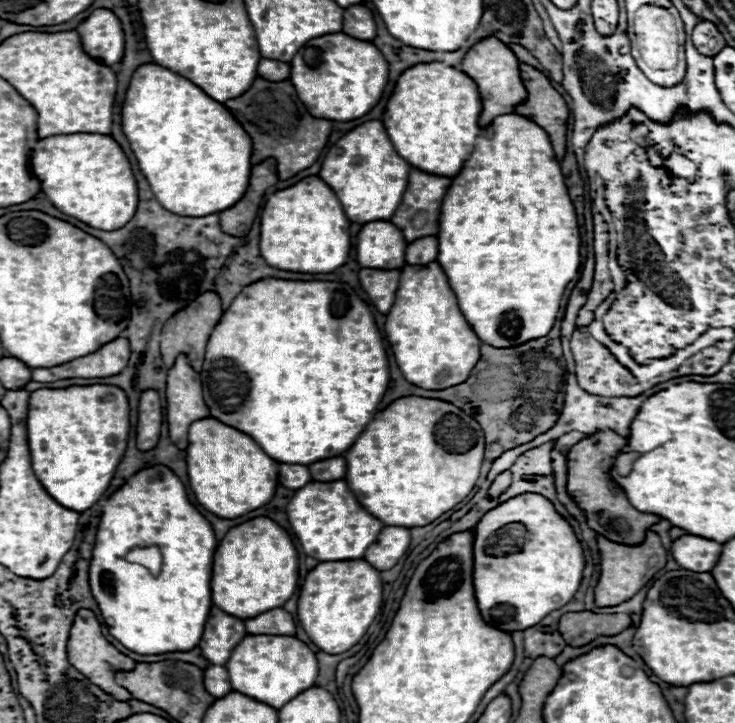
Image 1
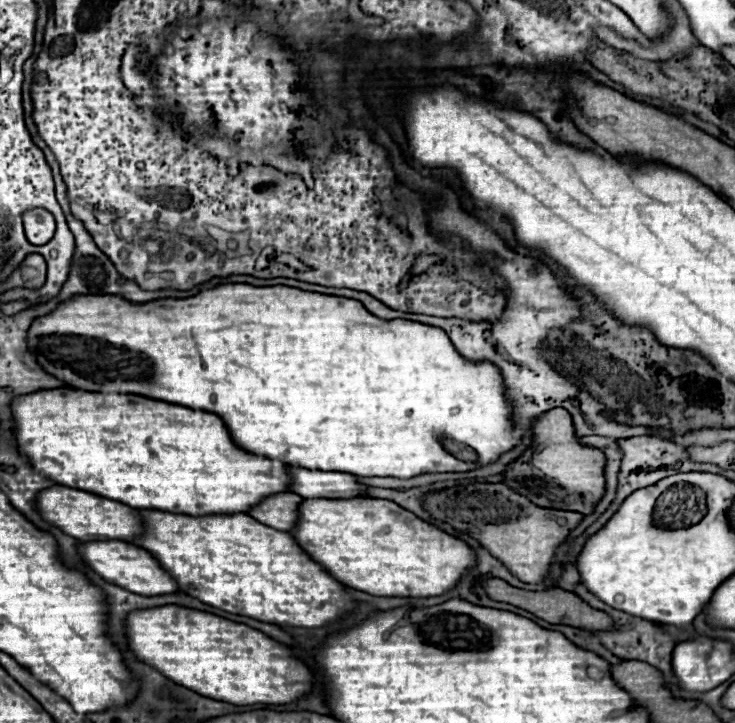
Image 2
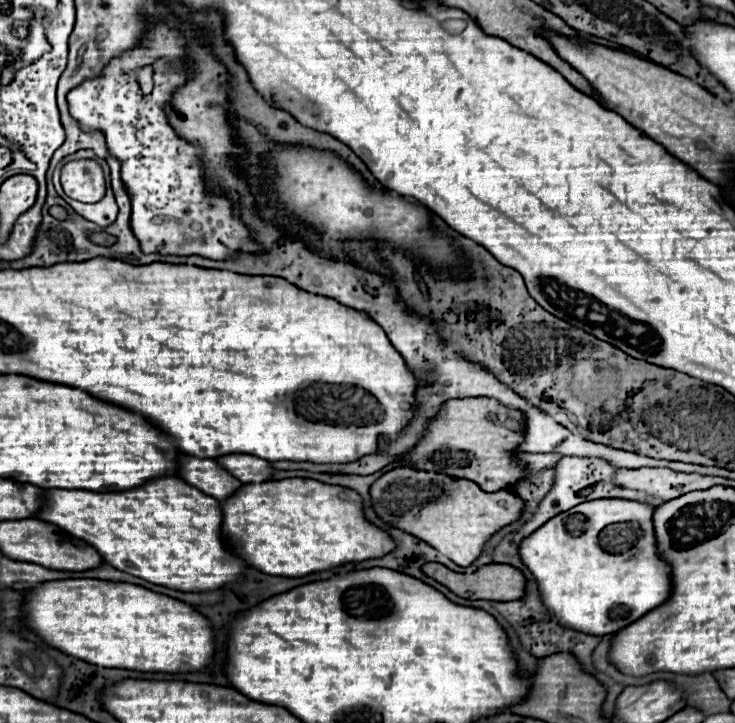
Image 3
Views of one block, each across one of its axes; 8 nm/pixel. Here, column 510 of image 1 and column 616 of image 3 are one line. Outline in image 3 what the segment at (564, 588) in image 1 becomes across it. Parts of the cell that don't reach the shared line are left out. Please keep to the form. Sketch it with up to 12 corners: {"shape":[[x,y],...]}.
{"shape":[[592,500],[522,542],[568,628],[614,634],[670,598],[654,504]]}

